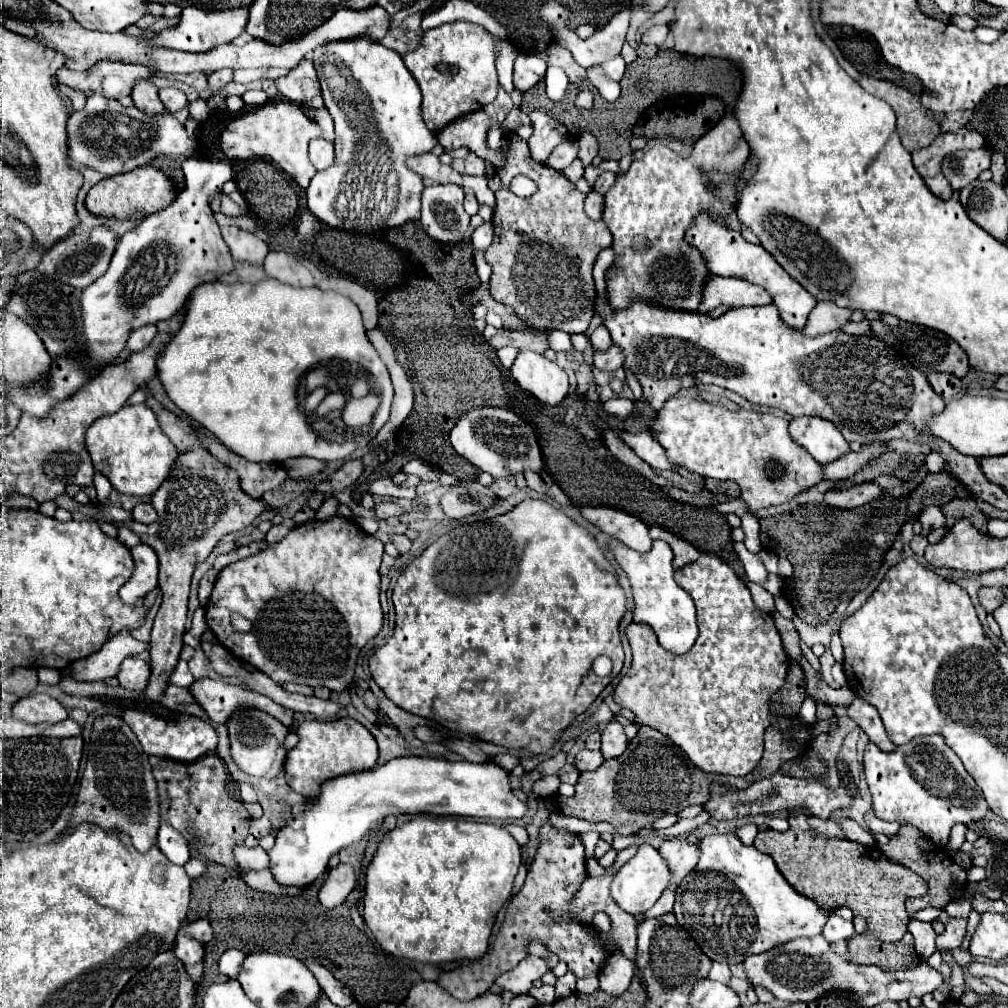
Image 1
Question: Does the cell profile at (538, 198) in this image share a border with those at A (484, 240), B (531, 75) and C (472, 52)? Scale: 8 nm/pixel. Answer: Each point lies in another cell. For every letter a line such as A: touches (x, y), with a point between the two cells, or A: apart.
A: touches (492, 236)
B: apart
C: touches (458, 119)

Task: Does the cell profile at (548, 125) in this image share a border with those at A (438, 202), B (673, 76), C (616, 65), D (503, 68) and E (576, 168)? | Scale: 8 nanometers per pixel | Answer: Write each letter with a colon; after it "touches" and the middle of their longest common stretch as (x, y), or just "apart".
A: apart
B: touches (554, 120)
C: apart
D: apart
E: apart

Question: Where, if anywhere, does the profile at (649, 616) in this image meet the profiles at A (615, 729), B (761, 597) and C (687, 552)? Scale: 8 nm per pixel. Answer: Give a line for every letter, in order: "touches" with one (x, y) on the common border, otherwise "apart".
A: apart
B: apart
C: touches (670, 548)

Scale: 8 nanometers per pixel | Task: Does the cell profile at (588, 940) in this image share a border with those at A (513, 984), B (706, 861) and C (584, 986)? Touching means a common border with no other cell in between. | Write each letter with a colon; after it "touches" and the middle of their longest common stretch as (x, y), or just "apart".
A: touches (511, 968)
B: apart
C: touches (589, 974)

